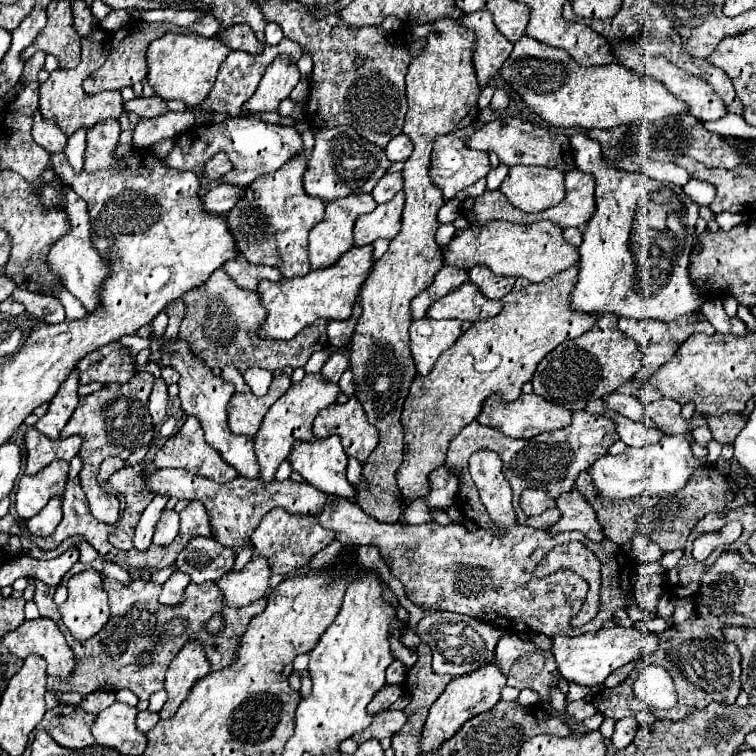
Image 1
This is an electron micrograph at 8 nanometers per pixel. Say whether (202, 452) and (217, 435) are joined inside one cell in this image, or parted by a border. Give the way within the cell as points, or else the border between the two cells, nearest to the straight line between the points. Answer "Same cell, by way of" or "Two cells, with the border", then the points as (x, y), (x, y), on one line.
Two cells, with the border (189, 416), (194, 416), (199, 420), (204, 430), (205, 440), (208, 441), (211, 448), (214, 448), (221, 455), (221, 458), (238, 472)

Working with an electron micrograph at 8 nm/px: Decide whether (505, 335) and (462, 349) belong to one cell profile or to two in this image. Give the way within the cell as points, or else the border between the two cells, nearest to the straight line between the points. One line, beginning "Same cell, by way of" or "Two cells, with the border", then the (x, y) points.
Same cell, by way of (483, 337)

